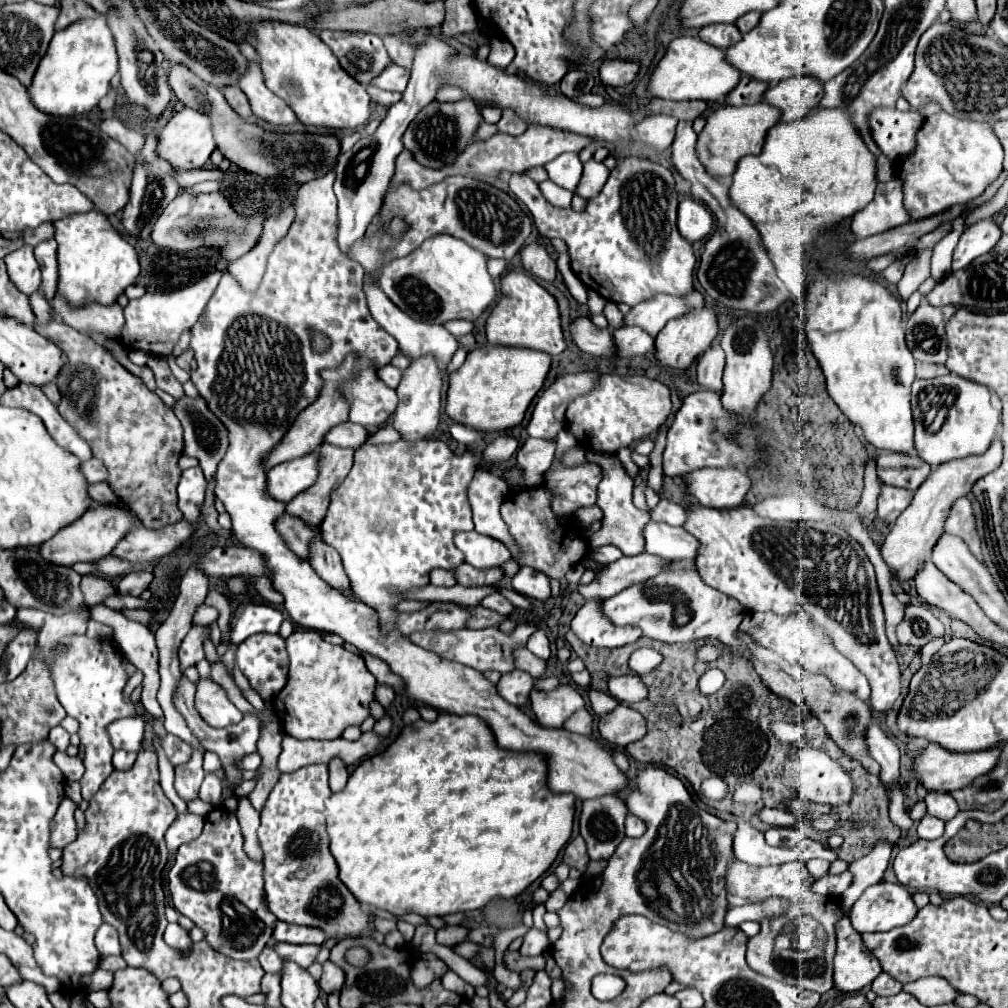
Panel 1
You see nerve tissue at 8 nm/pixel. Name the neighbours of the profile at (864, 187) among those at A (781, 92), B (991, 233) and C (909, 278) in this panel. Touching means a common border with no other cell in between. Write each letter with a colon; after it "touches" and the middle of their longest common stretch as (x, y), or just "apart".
A: touches (798, 119)
B: apart
C: apart

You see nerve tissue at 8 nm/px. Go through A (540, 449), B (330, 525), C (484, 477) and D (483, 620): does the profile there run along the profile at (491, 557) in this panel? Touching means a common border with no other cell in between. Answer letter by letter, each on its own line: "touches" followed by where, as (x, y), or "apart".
A: apart
B: touches (457, 546)
C: touches (495, 539)
D: apart

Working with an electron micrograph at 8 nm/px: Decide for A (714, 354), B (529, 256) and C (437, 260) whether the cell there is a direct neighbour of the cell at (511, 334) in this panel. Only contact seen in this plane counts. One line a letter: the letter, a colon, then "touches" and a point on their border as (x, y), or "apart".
A: apart
B: touches (530, 274)
C: touches (495, 300)

